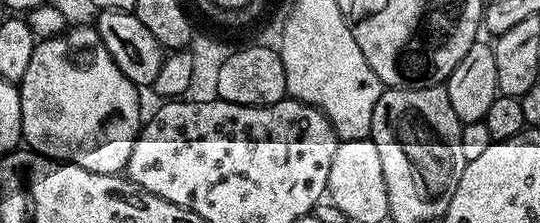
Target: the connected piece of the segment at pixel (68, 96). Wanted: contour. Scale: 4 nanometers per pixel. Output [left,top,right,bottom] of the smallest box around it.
[18,25,142,175]

